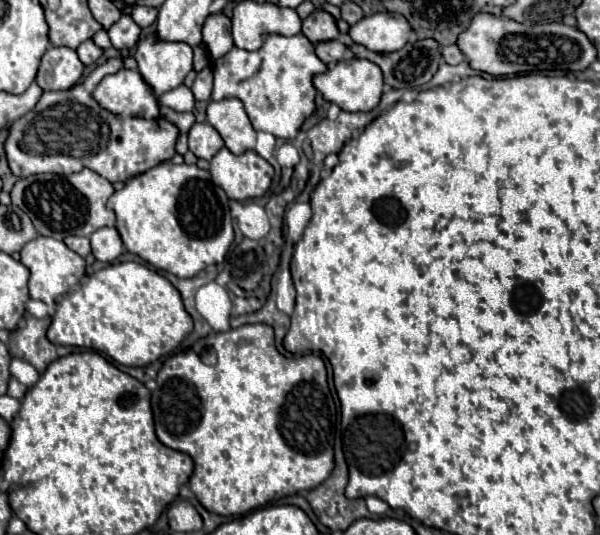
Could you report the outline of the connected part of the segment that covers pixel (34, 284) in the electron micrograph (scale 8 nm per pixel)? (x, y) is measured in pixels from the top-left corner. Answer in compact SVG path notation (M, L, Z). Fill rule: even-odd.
M38 236L36 240L28 242L20 254L22 254L22 264L30 270L30 280L28 280L30 298L42 300L48 306L54 306L60 296L68 294L74 286L78 286L78 282L86 272L84 258L80 258L76 252L72 252L64 242L56 238Z

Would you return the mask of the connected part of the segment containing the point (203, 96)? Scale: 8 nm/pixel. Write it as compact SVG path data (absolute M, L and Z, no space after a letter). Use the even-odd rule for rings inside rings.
M200 72L194 80L192 92L196 96L196 100L210 100L210 92L212 92L212 76L208 72Z

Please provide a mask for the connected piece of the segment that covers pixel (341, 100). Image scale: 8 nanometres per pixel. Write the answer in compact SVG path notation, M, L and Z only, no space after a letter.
M346 58L336 62L326 72L314 76L312 84L322 94L324 100L340 106L346 112L368 112L376 108L382 96L382 86L384 86L382 70L370 60L358 60L358 58Z

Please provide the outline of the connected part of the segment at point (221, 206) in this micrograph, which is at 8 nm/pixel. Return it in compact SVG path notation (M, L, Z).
M164 162L140 174L122 190L114 192L108 200L108 208L116 214L116 230L120 232L126 250L140 256L144 262L156 266L158 270L166 270L178 278L192 278L206 266L220 264L234 240L228 198L224 190L212 182L210 172L200 170L198 166L176 166L172 162Z

